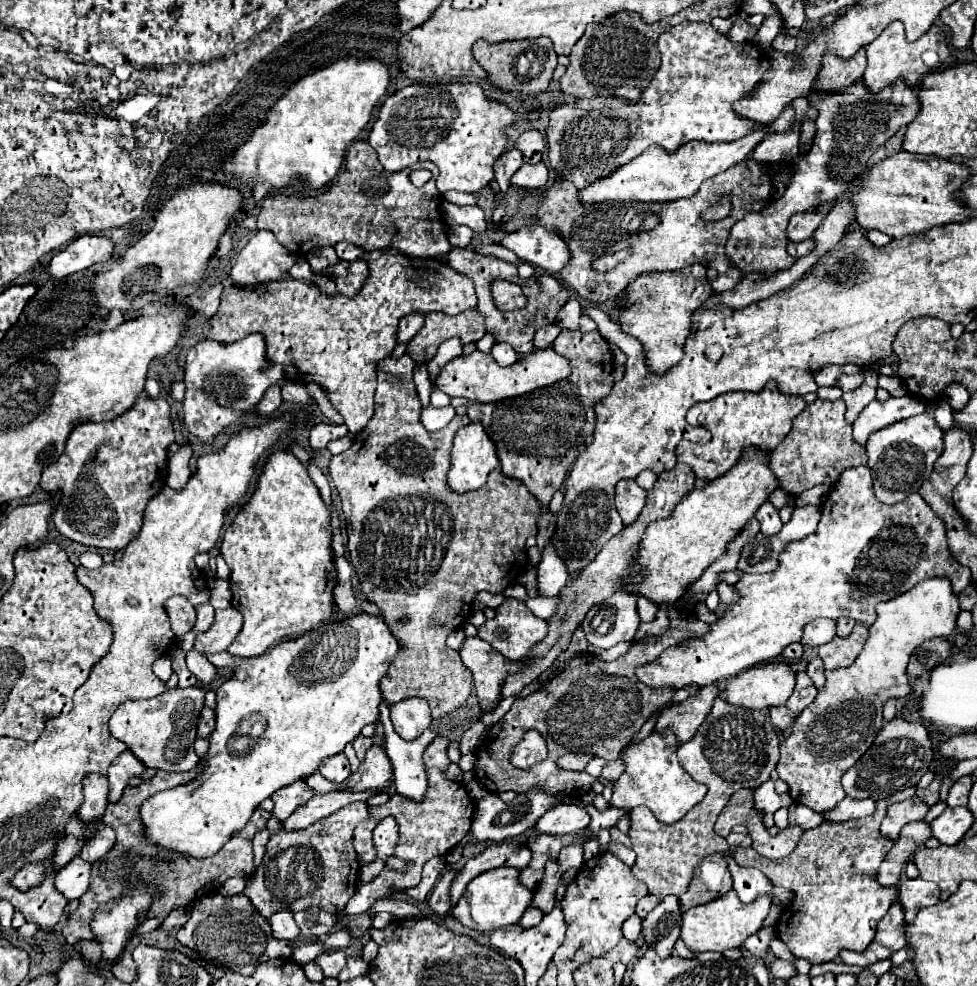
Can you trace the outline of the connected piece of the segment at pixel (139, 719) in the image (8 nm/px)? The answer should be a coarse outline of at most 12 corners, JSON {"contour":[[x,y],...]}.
{"contour":[[208,687],[124,701],[110,735],[144,767],[190,771]]}

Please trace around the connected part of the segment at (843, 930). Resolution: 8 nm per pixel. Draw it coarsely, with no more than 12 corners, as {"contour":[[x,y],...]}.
{"contour":[[870,817],[804,831],[792,855],[732,853],[794,901],[776,933],[796,959],[860,953],[898,897],[894,845]]}

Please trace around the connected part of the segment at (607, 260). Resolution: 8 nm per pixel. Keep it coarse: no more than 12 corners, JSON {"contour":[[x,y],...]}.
{"contour":[[630,249],[604,255],[594,261],[594,269],[606,273],[630,255]]}

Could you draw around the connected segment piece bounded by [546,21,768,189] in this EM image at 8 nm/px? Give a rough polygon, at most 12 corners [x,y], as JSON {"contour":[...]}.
{"contour":[[710,23],[660,35],[636,103],[560,105],[548,167],[576,189],[650,145],[736,141],[768,59]]}

